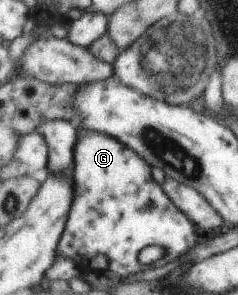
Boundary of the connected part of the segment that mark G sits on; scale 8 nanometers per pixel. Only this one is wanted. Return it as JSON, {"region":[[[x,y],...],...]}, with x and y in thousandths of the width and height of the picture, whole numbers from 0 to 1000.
{"region":[[[328,441],[311,688],[244,847],[324,892],[349,936],[378,922],[559,936],[609,908],[584,888],[601,841],[672,834],[693,854],[685,888],[710,895],[853,814],[832,763],[643,610],[639,563],[580,515],[450,451]]]}

